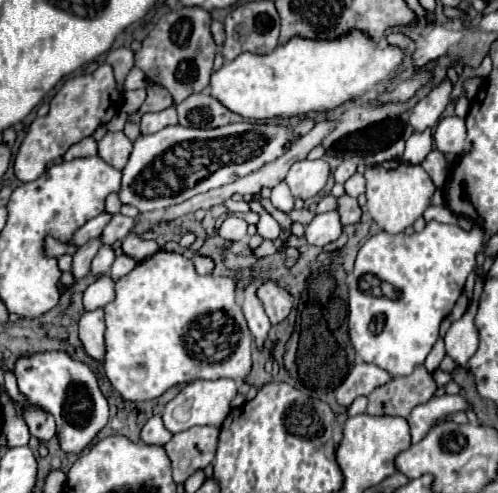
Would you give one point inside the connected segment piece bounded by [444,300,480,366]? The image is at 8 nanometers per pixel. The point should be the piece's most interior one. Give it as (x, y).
(462, 340)

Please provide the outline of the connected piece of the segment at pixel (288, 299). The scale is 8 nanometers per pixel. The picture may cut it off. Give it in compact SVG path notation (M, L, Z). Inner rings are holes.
M266 282L258 288L258 296L260 300L264 302L264 308L266 308L266 314L270 318L272 324L278 324L282 322L288 314L290 314L290 308L292 308L292 296L282 290L280 286L276 286L274 282Z

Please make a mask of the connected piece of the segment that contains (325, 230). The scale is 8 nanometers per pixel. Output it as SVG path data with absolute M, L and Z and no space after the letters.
M336 210L318 214L310 224L304 226L304 238L306 238L306 244L310 246L324 248L326 244L334 242L340 234L342 234L342 224L340 224L340 216Z

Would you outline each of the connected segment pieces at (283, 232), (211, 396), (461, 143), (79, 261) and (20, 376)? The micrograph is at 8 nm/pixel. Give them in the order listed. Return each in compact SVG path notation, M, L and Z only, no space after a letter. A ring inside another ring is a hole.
M260 200L260 202L262 202L264 208L278 220L278 224L280 224L280 236L274 240L274 246L276 246L276 250L284 250L284 244L286 244L288 238L292 236L292 232L290 232L290 228L292 228L292 218L290 218L288 212L276 210L268 200Z
M220 378L220 380L196 380L192 384L188 384L176 398L172 398L164 412L162 412L162 420L164 426L176 434L182 430L188 430L192 426L216 426L220 428L222 422L226 420L226 416L230 414L230 402L236 396L236 382L230 378Z
M446 116L438 122L434 130L434 142L440 152L448 154L462 154L470 148L470 142L466 140L466 124L458 116Z
M98 236L98 238L90 240L90 244L84 244L82 248L78 248L78 252L74 254L74 264L72 264L72 274L76 280L84 278L90 272L90 262L96 256L100 246L102 246L102 240Z
M68 352L22 354L14 364L14 374L24 398L56 418L56 436L64 452L82 452L108 422L108 400L100 392L96 374Z

